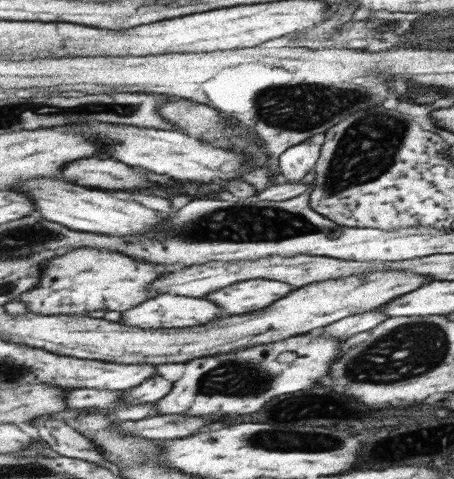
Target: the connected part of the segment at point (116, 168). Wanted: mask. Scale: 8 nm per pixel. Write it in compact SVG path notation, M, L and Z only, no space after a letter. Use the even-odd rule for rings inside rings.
M84 158L70 162L56 176L64 176L66 180L78 182L80 186L100 186L110 190L122 190L122 188L130 190L150 186L150 180L144 176L144 172L136 172L124 162L98 160L98 158Z

